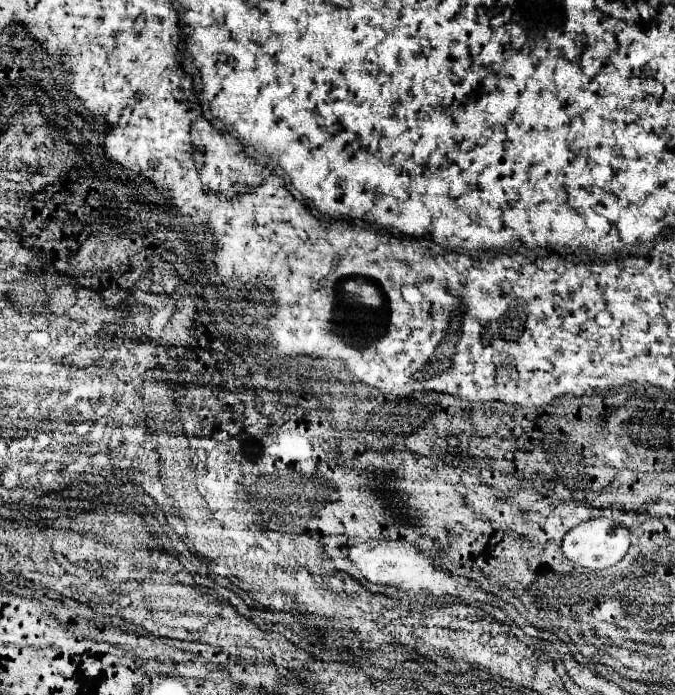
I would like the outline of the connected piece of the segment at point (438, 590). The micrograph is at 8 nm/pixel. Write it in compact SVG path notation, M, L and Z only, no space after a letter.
M383 539L383 541L365 541L349 549L351 561L359 569L359 577L377 583L377 585L391 585L397 589L405 589L409 593L421 595L423 591L433 591L433 595L451 595L463 601L487 601L487 603L499 603L499 597L493 593L487 593L473 585L473 581L465 577L449 573L441 567L435 567L435 561L421 553L421 549L415 543L403 541L403 539Z

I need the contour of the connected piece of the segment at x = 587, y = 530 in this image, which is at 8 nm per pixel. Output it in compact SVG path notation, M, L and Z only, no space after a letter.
M597 517L597 519L587 519L581 521L577 527L573 527L565 539L563 539L563 553L569 561L583 565L587 569L609 569L615 563L619 563L625 553L629 551L631 545L631 531L629 527L615 523L607 517Z

